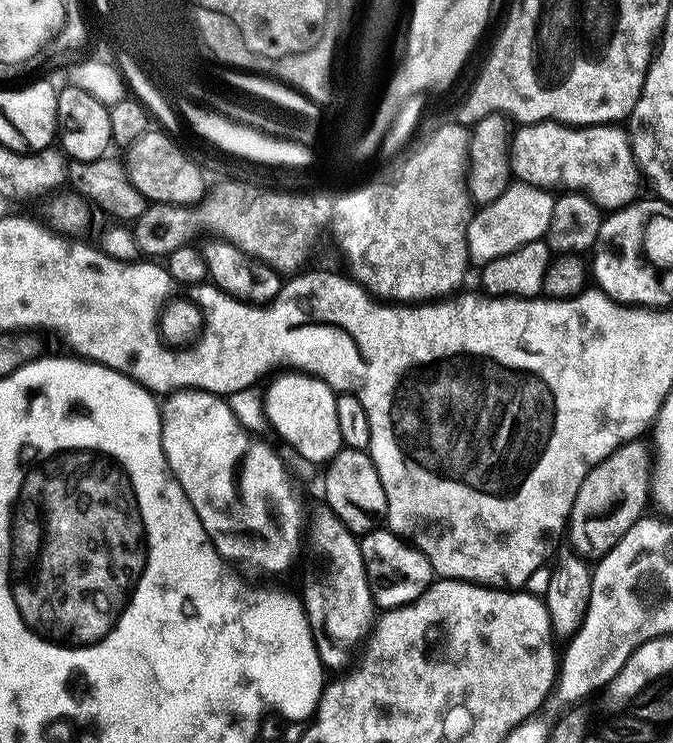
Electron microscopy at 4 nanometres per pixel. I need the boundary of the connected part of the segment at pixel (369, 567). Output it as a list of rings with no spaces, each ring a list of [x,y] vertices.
[[[377,530],[363,533],[359,537],[362,558],[366,566],[366,578],[372,591],[372,601],[377,609],[387,610],[389,608],[400,608],[404,604],[413,604],[424,591],[432,584],[434,573],[430,562],[416,548],[412,547],[409,541],[398,537],[387,530]]]

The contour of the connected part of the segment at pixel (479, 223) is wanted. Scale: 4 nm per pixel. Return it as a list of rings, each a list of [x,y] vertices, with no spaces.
[[[512,182],[501,192],[504,193],[494,197],[481,212],[479,209],[468,224],[468,254],[473,261],[502,258],[502,254],[510,254],[535,240],[544,240],[548,235],[556,201],[556,196],[549,189]]]

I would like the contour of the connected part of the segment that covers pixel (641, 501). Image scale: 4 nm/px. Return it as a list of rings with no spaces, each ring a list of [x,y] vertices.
[[[632,441],[621,444],[611,452],[598,466],[592,468],[591,472],[582,480],[578,488],[578,495],[574,498],[574,506],[566,529],[566,538],[570,540],[569,547],[576,555],[589,561],[596,561],[609,552],[626,534],[630,526],[636,524],[643,515],[642,508],[647,506],[650,498],[651,487],[651,451],[643,445],[643,441]]]

